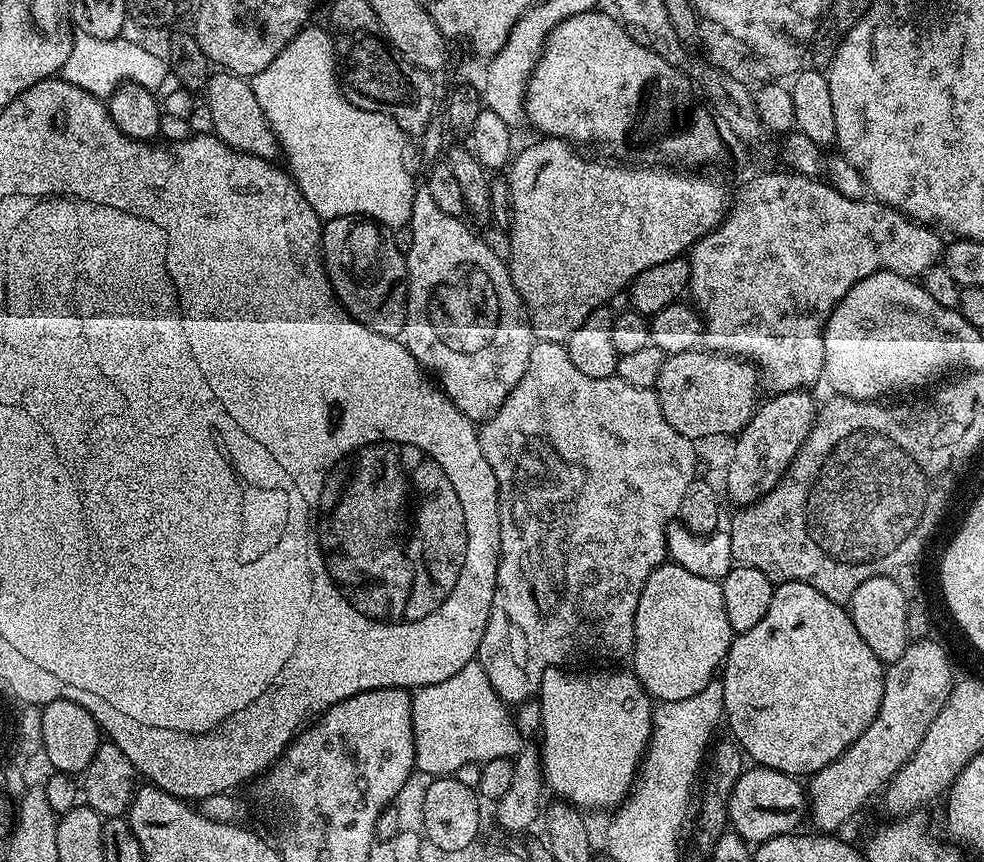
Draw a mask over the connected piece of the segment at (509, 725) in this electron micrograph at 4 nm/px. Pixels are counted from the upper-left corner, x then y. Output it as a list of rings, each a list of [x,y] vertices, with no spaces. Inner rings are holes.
[[[479,659],[466,662],[458,674],[411,693],[412,725],[416,739],[416,768],[433,778],[448,778],[468,763],[481,765],[494,758],[514,758],[522,739],[513,723],[513,713],[490,686]]]

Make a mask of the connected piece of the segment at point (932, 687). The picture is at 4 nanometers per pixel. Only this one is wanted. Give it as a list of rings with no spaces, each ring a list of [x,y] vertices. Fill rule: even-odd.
[[[935,638],[918,640],[909,643],[906,654],[898,662],[887,665],[882,690],[882,706],[878,706],[878,714],[870,726],[851,744],[834,762],[830,762],[822,770],[813,772],[806,784],[808,794],[808,812],[810,824],[817,833],[836,834],[840,827],[871,798],[887,785],[894,774],[903,768],[904,763],[918,750],[918,742],[926,738],[926,730],[930,730],[930,722],[938,718],[938,710],[946,702],[954,683],[952,664],[948,661],[948,652]]]

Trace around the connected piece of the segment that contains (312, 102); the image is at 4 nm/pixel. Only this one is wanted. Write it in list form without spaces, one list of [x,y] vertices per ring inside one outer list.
[[[324,26],[312,27],[301,28],[286,50],[282,50],[266,70],[251,77],[254,98],[258,98],[258,106],[274,130],[283,159],[288,159],[287,171],[321,221],[327,222],[339,216],[359,216],[375,220],[388,230],[403,229],[412,216],[417,190],[417,185],[412,184],[412,172],[404,161],[406,134],[392,117],[360,108],[344,97],[338,83],[332,33]]]

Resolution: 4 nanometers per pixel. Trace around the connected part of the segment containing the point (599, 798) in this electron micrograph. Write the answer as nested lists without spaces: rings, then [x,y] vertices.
[[[563,667],[558,668],[548,668],[546,670],[546,674],[542,674],[542,682],[540,683],[540,690],[538,693],[538,699],[541,704],[542,710],[542,722],[541,726],[543,728],[542,731],[542,739],[544,738],[544,744],[542,743],[542,747],[540,748],[540,761],[544,764],[544,782],[549,793],[552,792],[554,795],[553,797],[559,798],[561,801],[564,802],[571,802],[577,806],[583,806],[585,804],[588,808],[608,808],[611,809],[613,806],[619,806],[624,803],[625,800],[628,799],[629,792],[632,791],[637,779],[638,773],[640,771],[641,763],[644,759],[644,753],[648,751],[648,744],[652,741],[652,714],[654,711],[654,701],[651,696],[648,695],[647,690],[644,689],[640,685],[640,680],[633,674],[631,671],[625,670],[625,672],[568,672],[572,670],[565,670]]]

